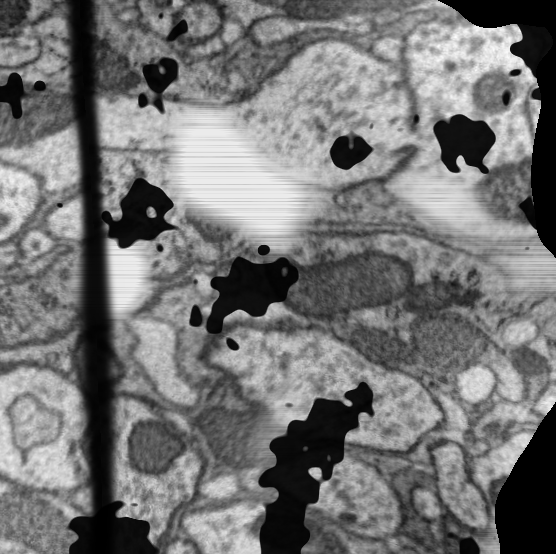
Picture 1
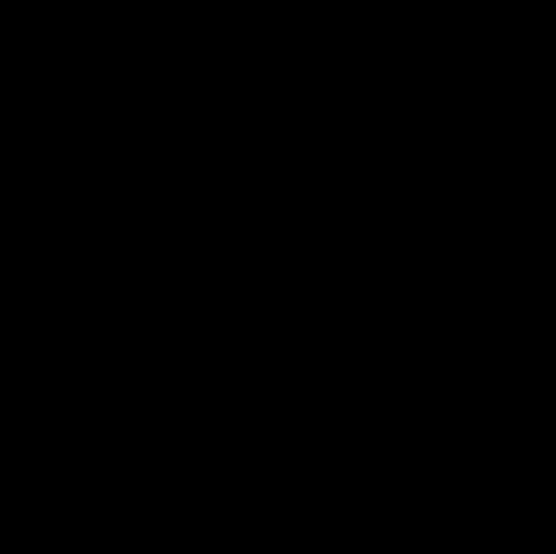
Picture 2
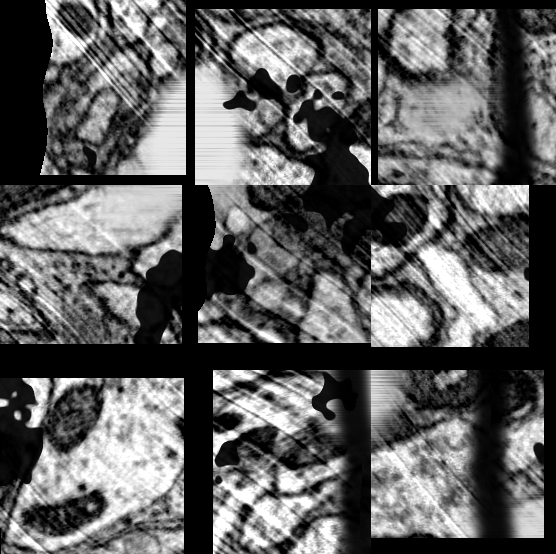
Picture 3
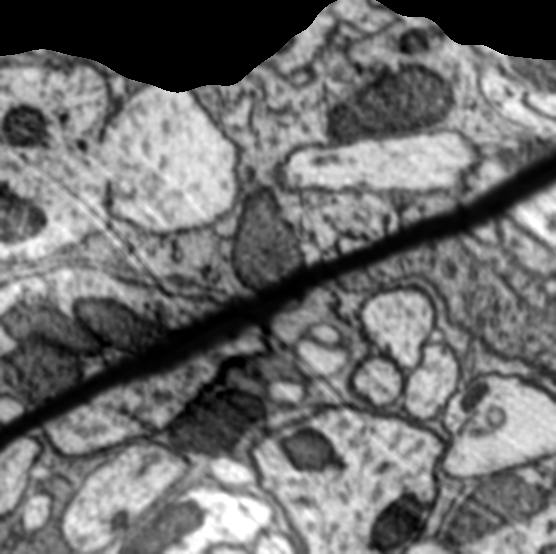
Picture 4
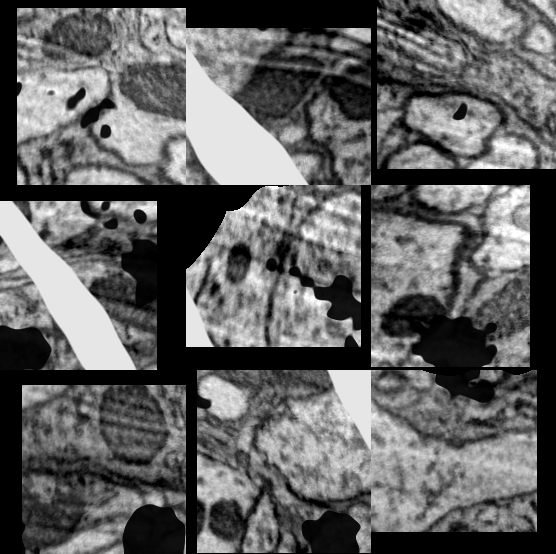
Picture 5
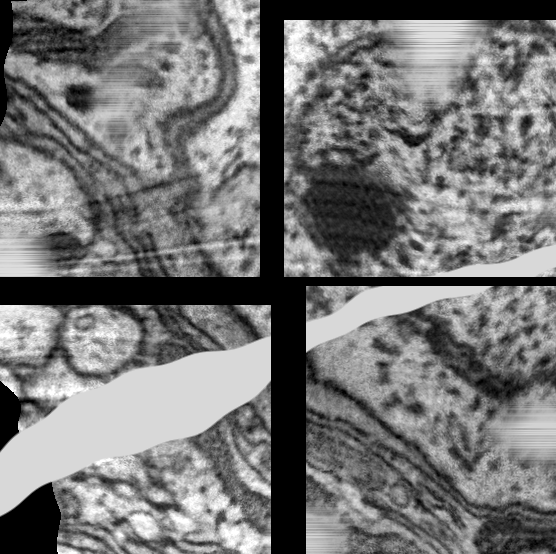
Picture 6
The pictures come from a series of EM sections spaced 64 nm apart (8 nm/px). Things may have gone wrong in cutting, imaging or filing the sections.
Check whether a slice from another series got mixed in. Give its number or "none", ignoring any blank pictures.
6

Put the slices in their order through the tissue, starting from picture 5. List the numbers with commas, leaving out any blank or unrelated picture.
5, 1, 4, 3

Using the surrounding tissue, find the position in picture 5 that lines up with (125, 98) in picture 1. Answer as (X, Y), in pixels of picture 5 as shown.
(40, 75)

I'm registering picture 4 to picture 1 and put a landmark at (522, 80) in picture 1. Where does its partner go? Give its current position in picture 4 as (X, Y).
(1, 117)

